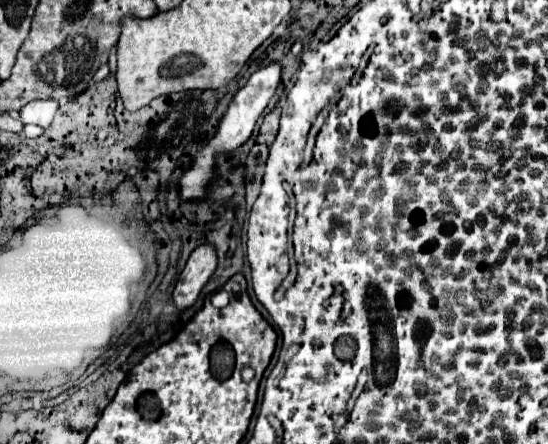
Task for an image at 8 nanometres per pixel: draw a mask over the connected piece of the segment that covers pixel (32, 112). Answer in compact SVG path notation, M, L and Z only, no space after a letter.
M36 99L36 101L30 101L28 105L24 105L20 109L20 121L24 125L34 123L34 125L40 125L42 129L46 129L52 123L56 111L58 111L58 101Z

